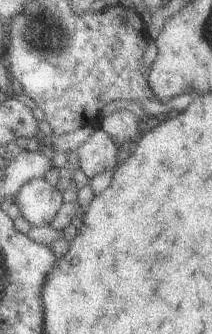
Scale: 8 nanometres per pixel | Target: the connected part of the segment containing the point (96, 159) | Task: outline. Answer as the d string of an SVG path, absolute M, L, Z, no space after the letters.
M100 128L84 141L75 153L78 155L79 168L90 179L105 170L114 170L119 165L119 144Z

